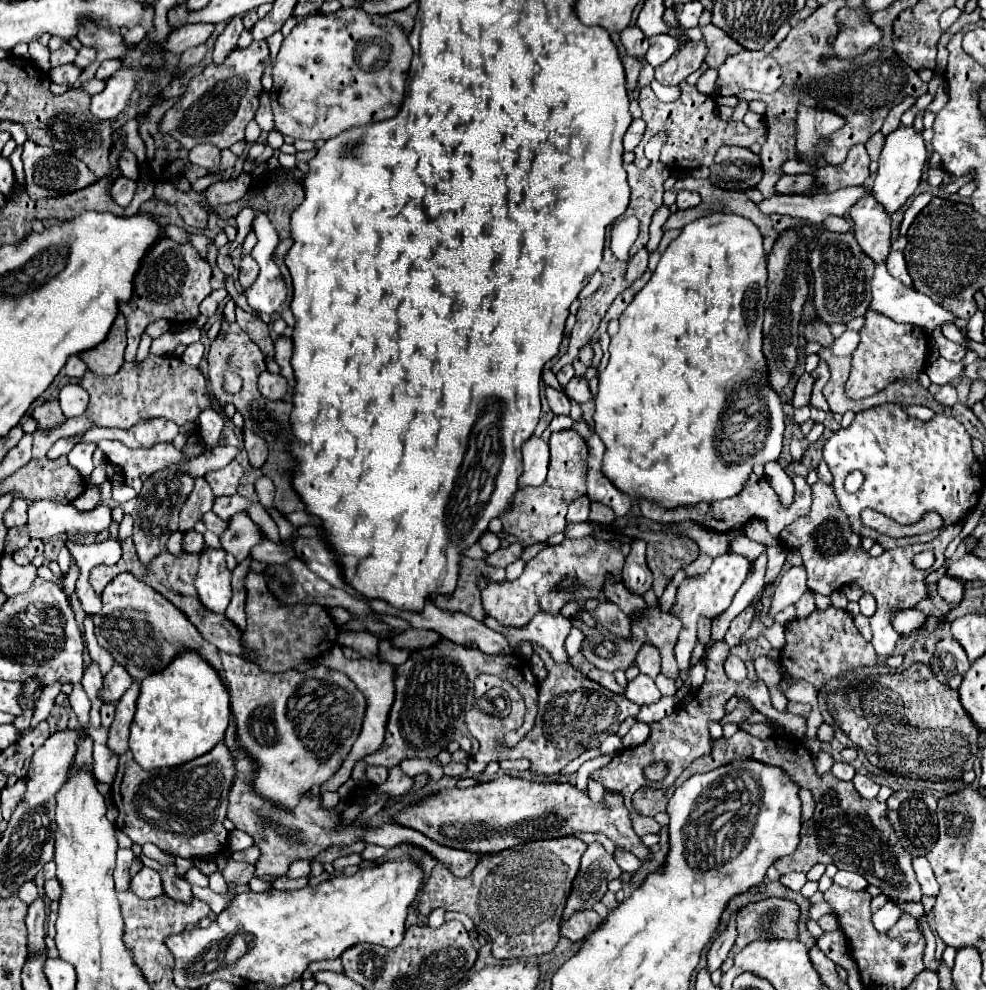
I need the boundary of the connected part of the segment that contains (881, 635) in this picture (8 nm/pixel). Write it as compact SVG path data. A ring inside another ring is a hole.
M822 481L812 485L812 495L814 503L808 515L800 517L798 521L790 523L782 533L780 533L780 545L786 545L786 549L796 549L804 557L804 567L807 572L807 586L810 591L820 593L820 595L830 595L832 591L840 589L842 585L848 583L858 583L866 593L872 593L878 603L878 611L874 613L874 619L870 619L872 627L872 645L880 657L890 657L896 651L896 643L900 635L894 631L890 625L890 613L894 609L910 609L914 607L920 599L926 597L926 585L924 577L928 571L920 571L914 567L914 555L922 551L932 551L936 555L934 565L930 571L936 571L944 563L944 551L948 543L960 535L962 525L950 525L940 531L940 535L922 545L908 545L908 547L898 547L884 551L880 557L870 557L862 547L860 547L860 537L850 529L848 517L842 513L838 507L838 499L834 495L834 489Z

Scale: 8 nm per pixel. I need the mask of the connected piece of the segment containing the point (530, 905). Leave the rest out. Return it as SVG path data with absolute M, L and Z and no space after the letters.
M578 837L528 843L498 855L480 857L470 877L454 877L446 865L438 863L422 893L418 893L418 911L428 915L432 909L442 907L466 913L478 931L488 933L492 939L492 957L500 961L550 953L560 939L566 897L584 851L586 845Z

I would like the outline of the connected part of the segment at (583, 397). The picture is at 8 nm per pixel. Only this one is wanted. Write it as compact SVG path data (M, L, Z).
M572 377L570 383L564 387L564 393L566 393L572 401L576 401L578 405L588 403L588 401L592 399L592 393L590 393L588 383L586 383L584 377Z

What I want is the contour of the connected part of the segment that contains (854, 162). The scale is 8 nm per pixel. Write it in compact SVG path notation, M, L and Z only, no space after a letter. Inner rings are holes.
M856 145L850 149L850 155L842 165L826 165L816 171L816 177L818 183L822 183L828 191L836 191L848 185L862 185L868 177L868 165L870 157L866 153L866 147Z

